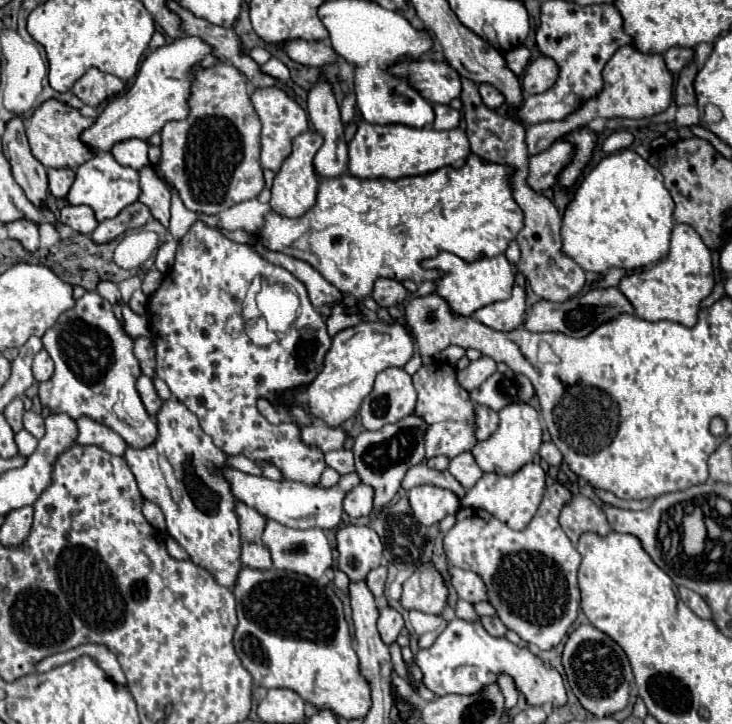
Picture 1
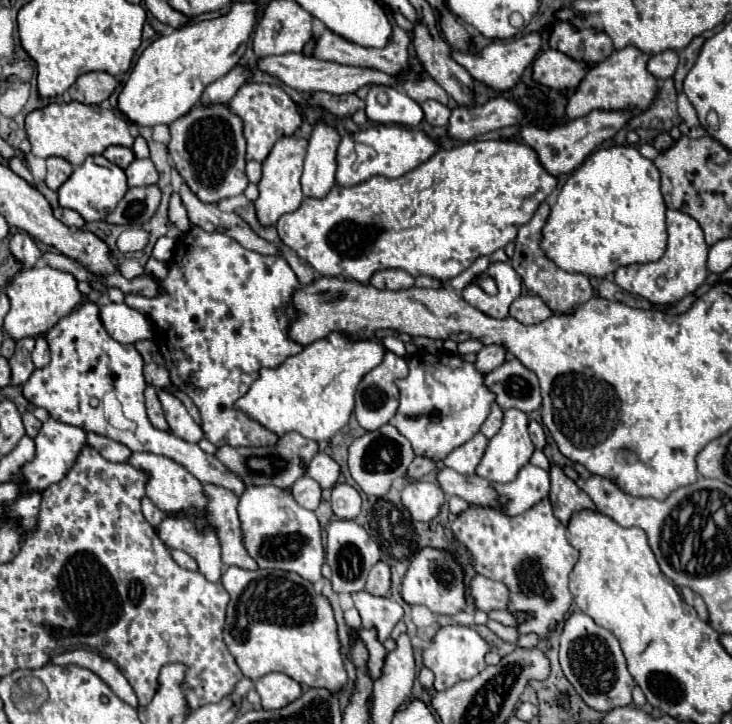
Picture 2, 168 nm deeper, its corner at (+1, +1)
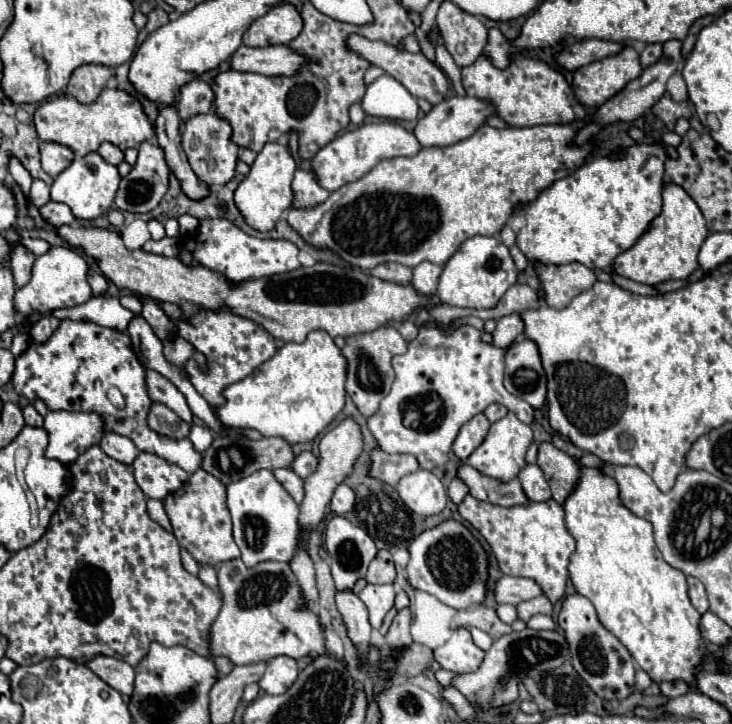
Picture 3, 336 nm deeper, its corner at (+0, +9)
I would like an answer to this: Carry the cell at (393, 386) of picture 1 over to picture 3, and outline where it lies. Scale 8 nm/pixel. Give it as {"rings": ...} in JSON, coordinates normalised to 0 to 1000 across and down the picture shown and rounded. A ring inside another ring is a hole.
{"rings":[[[523,449],[507,460],[493,463],[490,468],[488,463],[471,465],[471,479],[466,482],[469,493],[474,496],[471,540],[477,543],[477,548],[499,576],[507,576],[518,565],[520,551],[531,543],[534,529],[540,523],[534,493],[553,488],[553,482],[556,482],[556,471],[548,465],[548,460],[537,449]]]}

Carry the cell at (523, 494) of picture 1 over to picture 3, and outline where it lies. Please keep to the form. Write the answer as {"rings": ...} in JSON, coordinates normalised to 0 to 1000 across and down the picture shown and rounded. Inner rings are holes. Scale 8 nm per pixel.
{"rings":[[[717,642],[712,648],[712,653],[709,653],[709,664],[714,670],[717,684],[725,692],[747,692],[747,689],[753,689],[747,662],[745,662],[742,651],[734,642]]]}

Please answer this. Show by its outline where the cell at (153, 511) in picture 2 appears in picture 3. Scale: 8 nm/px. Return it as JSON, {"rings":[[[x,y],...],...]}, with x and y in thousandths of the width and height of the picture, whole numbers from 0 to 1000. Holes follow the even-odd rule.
{"rings":[[[269,648],[247,670],[247,675],[228,684],[228,692],[223,689],[228,714],[236,728],[236,739],[242,742],[245,753],[255,758],[272,780],[294,783],[296,778],[324,772],[329,767],[316,739],[316,714],[307,698],[307,686],[310,686],[307,670],[291,656],[280,653],[277,648]]]}

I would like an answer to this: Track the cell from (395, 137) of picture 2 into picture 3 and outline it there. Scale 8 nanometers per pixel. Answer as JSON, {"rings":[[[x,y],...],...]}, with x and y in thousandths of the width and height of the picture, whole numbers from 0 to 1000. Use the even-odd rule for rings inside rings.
{"rings":[[[501,170],[493,173],[482,181],[474,181],[463,189],[458,189],[452,198],[447,198],[444,203],[439,203],[433,209],[433,214],[425,222],[425,236],[430,239],[433,253],[447,261],[447,264],[460,264],[466,261],[466,256],[482,253],[488,247],[493,247],[499,239],[504,239],[518,222],[523,220],[534,220],[534,217],[561,217],[575,206],[572,195],[567,192],[567,186],[556,178],[551,178],[542,170]]]}

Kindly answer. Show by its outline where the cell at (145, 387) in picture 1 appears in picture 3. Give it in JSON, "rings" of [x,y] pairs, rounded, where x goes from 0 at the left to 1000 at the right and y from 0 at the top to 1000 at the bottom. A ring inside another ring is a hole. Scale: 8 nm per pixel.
{"rings":[[[220,557],[206,559],[201,587],[212,598],[217,598],[223,604],[231,604],[231,606],[253,606],[258,601],[258,593],[261,593],[258,584],[247,581],[231,562],[225,562]]]}

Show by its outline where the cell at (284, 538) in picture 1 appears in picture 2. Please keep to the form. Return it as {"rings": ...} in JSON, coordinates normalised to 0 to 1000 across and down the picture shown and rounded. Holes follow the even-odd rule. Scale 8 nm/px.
{"rings":[[[374,670],[342,673],[328,686],[325,709],[331,720],[336,758],[358,786],[402,789],[426,805],[440,797],[437,786],[445,778],[445,769],[443,769],[437,722],[432,711],[410,700],[393,684],[393,678],[380,675]]]}

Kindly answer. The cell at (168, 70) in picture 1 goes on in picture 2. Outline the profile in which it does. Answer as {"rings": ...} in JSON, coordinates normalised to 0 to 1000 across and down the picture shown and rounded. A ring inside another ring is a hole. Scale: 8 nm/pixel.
{"rings":[[[322,1],[306,23],[270,29],[210,54],[189,79],[169,123],[164,126],[161,153],[191,175],[210,175],[219,170],[232,173],[254,159],[273,140],[281,117],[309,104],[328,84],[347,32],[350,7]]]}

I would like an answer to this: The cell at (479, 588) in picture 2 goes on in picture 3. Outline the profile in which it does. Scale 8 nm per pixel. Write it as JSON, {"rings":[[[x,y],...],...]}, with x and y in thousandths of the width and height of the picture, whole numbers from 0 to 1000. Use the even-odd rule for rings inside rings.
{"rings":[[[687,794],[676,814],[679,833],[695,833],[695,836],[709,836],[712,830],[720,830],[736,822],[742,822],[739,811],[728,800],[717,800],[717,797]]]}

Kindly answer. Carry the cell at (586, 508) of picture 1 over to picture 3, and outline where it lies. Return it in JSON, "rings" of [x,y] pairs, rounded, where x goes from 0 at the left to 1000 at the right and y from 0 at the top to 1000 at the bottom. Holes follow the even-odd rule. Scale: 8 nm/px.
{"rings":[[[739,612],[734,623],[734,642],[747,659],[755,689],[761,695],[769,695],[783,678],[786,662],[791,659],[791,642],[786,634],[753,612]]]}

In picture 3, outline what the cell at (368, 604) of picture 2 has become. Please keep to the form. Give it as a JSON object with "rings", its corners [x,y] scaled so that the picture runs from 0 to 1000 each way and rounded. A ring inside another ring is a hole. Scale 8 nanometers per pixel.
{"rings":[[[501,808],[493,819],[490,827],[501,836],[504,841],[504,860],[510,869],[518,869],[523,860],[526,847],[537,838],[540,827],[540,811],[537,808]]]}

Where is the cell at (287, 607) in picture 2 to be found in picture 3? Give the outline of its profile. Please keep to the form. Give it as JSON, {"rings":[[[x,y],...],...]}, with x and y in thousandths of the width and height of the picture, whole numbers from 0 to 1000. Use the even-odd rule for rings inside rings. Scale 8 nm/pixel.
{"rings":[[[316,772],[299,780],[296,800],[305,833],[286,872],[291,905],[310,907],[318,919],[340,919],[378,905],[408,910],[444,899],[436,852],[428,844],[408,841],[414,822],[392,778],[359,775],[340,786],[327,772]]]}

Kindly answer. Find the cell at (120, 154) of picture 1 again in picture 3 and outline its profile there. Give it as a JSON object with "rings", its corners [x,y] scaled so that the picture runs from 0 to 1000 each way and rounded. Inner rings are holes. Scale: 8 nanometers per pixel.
{"rings":[[[141,198],[133,211],[135,211],[146,225],[152,225],[152,228],[163,228],[163,225],[168,222],[168,209],[160,206],[160,203],[152,200],[152,198]]]}

